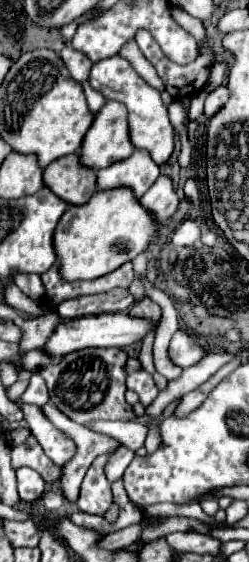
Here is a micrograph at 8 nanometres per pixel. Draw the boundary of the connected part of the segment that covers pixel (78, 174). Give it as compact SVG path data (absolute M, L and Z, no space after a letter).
M78 154L54 160L44 170L44 186L48 186L66 204L80 206L96 192L96 174L78 162Z

